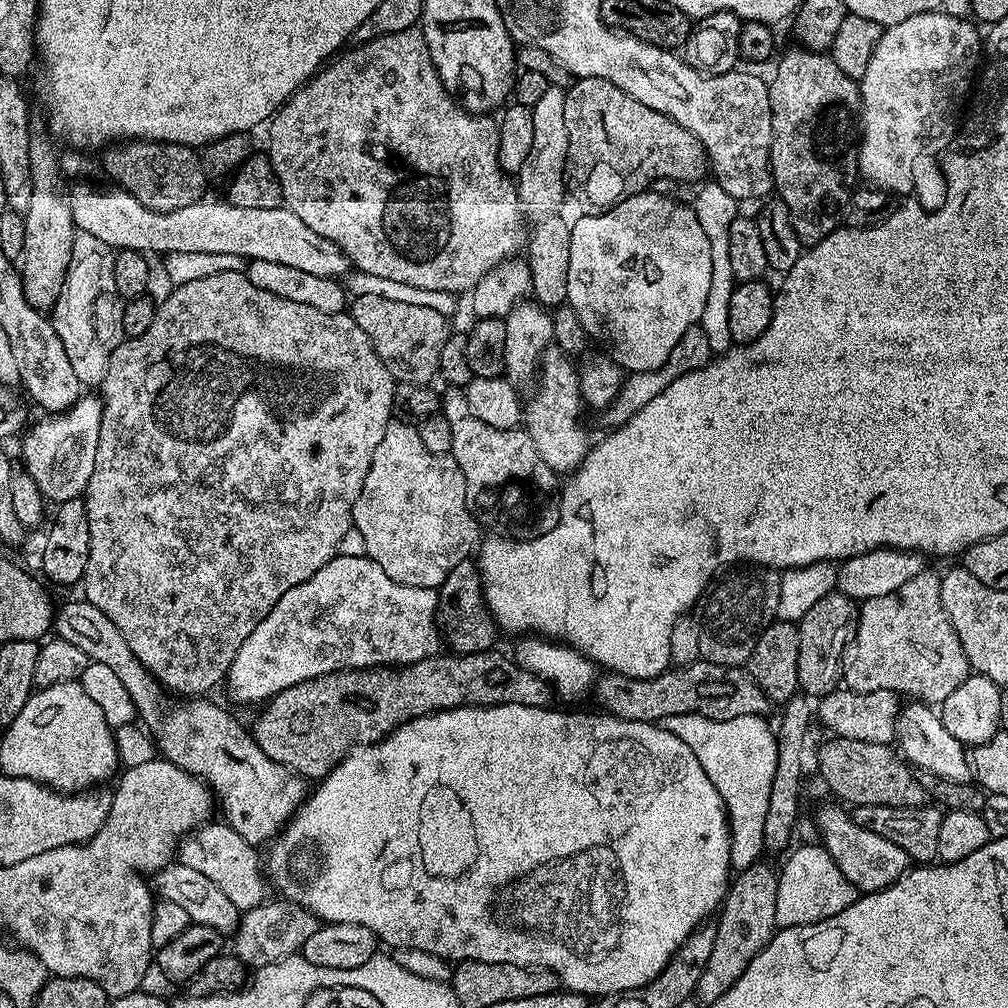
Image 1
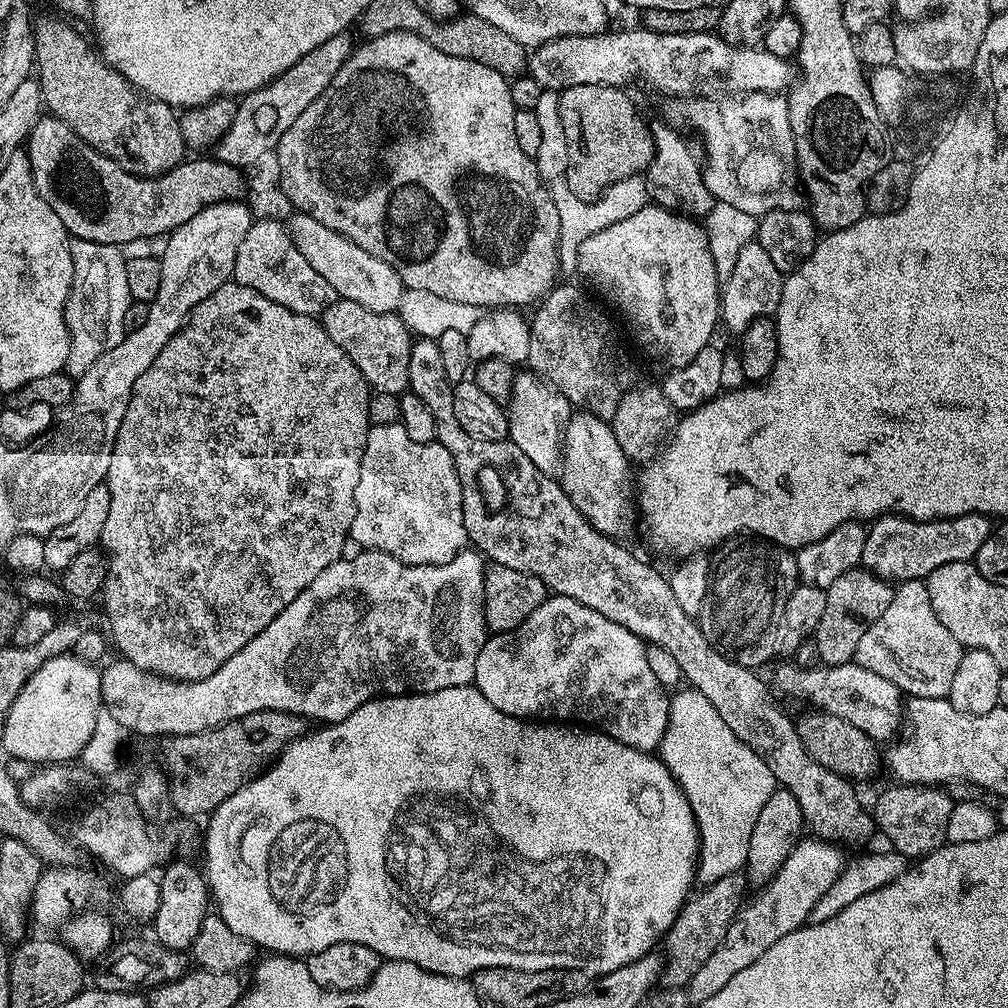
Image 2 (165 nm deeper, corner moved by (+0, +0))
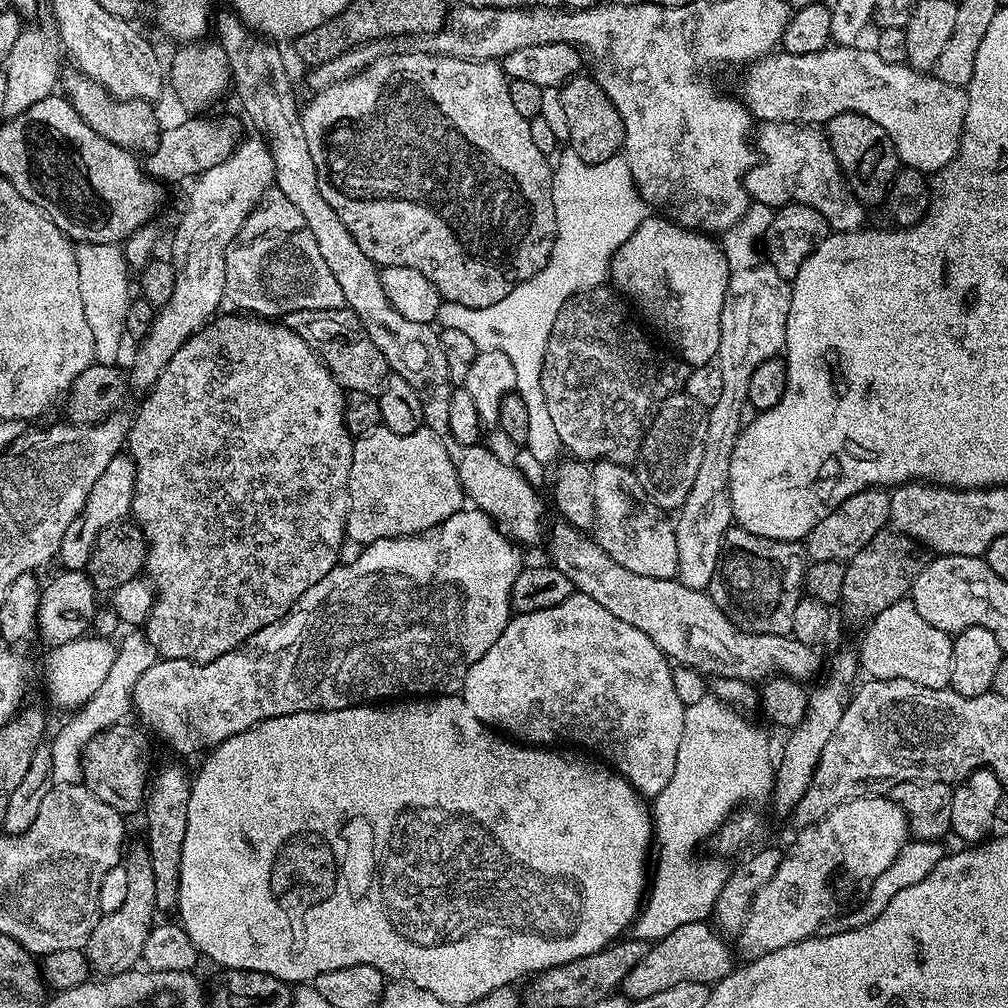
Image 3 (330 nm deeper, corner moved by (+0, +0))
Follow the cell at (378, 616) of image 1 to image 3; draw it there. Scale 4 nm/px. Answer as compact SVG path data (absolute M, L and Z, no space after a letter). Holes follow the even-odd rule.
M461 510L446 522L442 522L431 532L425 532L418 536L399 536L389 540L379 540L367 545L354 562L349 564L339 563L322 582L310 586L302 598L298 598L296 607L292 608L262 630L254 634L246 642L239 644L234 650L222 654L209 664L192 664L188 660L165 660L152 664L132 690L131 707L137 712L143 723L153 733L158 732L164 739L172 743L176 752L200 752L207 753L217 748L226 738L234 734L242 734L250 730L256 724L262 724L270 718L278 718L295 712L329 712L330 710L342 710L343 708L354 708L358 704L371 704L373 702L388 702L393 698L428 698L433 694L437 696L451 696L459 693L466 682L466 674L494 642L498 642L498 634L507 626L510 617L513 615L511 602L511 588L515 579L518 578L522 569L520 562L521 549L513 541L509 540L499 528L496 527L492 518L479 510Z

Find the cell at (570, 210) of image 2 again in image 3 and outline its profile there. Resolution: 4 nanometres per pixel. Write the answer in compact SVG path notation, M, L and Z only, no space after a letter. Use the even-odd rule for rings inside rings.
M571 150L565 151L565 156L554 164L552 197L556 215L556 241L546 266L538 270L534 278L514 286L514 290L510 290L510 294L506 294L502 302L494 302L494 306L471 308L444 300L436 315L441 329L462 330L462 334L474 338L477 349L499 348L501 352L506 352L514 358L515 395L520 396L522 402L526 402L526 411L530 413L526 451L540 464L548 463L562 450L558 430L554 430L550 410L546 410L546 394L542 394L542 362L546 354L546 342L550 338L550 330L554 330L554 318L558 318L564 303L576 293L601 287L609 279L612 256L620 249L622 242L626 242L626 238L630 238L630 234L634 234L634 230L638 230L638 226L646 219L646 205L640 197L636 184L632 181L630 166L620 154L597 164L587 164L582 158L578 158L578 154L574 154Z

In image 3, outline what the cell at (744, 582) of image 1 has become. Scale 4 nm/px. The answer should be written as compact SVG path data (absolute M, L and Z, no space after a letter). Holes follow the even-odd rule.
M733 526L724 535L724 547L710 585L712 601L727 611L741 632L792 636L794 610L802 597L806 553L803 543L775 540Z

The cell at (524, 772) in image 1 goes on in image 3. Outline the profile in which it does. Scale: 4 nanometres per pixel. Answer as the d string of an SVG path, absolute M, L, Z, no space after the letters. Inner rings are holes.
M459 695L437 696L431 698L408 698L403 702L388 702L383 706L375 703L358 704L354 708L330 710L329 712L295 712L278 718L270 718L262 724L256 724L242 734L226 738L217 748L211 749L203 757L204 765L200 773L192 780L192 797L188 799L188 821L186 822L186 842L182 842L184 869L180 871L180 902L178 905L179 923L194 942L194 946L204 955L209 956L221 969L246 970L261 972L283 980L285 984L307 985L326 970L342 970L342 966L369 964L378 969L385 978L392 982L407 982L442 998L442 1002L454 1002L458 1006L467 1006L470 1002L486 998L500 988L515 985L519 976L531 977L547 968L557 968L559 964L574 962L583 956L594 954L607 948L609 944L621 939L631 929L636 913L641 911L642 901L646 896L646 881L650 876L650 856L648 847L654 844L654 816L646 805L645 797L636 791L636 787L625 776L613 770L603 762L584 756L571 756L568 752L552 752L548 746L529 746L512 738L497 734L470 711L470 706Z

